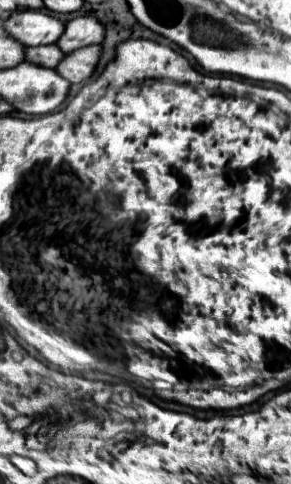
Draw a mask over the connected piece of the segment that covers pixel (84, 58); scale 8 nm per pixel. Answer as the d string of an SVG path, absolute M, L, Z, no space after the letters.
M86 46L82 50L70 52L58 64L58 72L72 84L86 82L94 74L96 64L100 62L100 52L102 52L102 46Z

